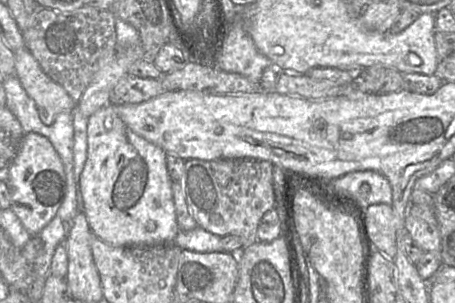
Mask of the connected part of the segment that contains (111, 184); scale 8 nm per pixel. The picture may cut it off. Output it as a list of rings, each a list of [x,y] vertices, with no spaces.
[[[112,104],[88,118],[87,158],[79,183],[83,213],[91,232],[112,246],[172,244],[180,231],[166,153],[131,131]]]

